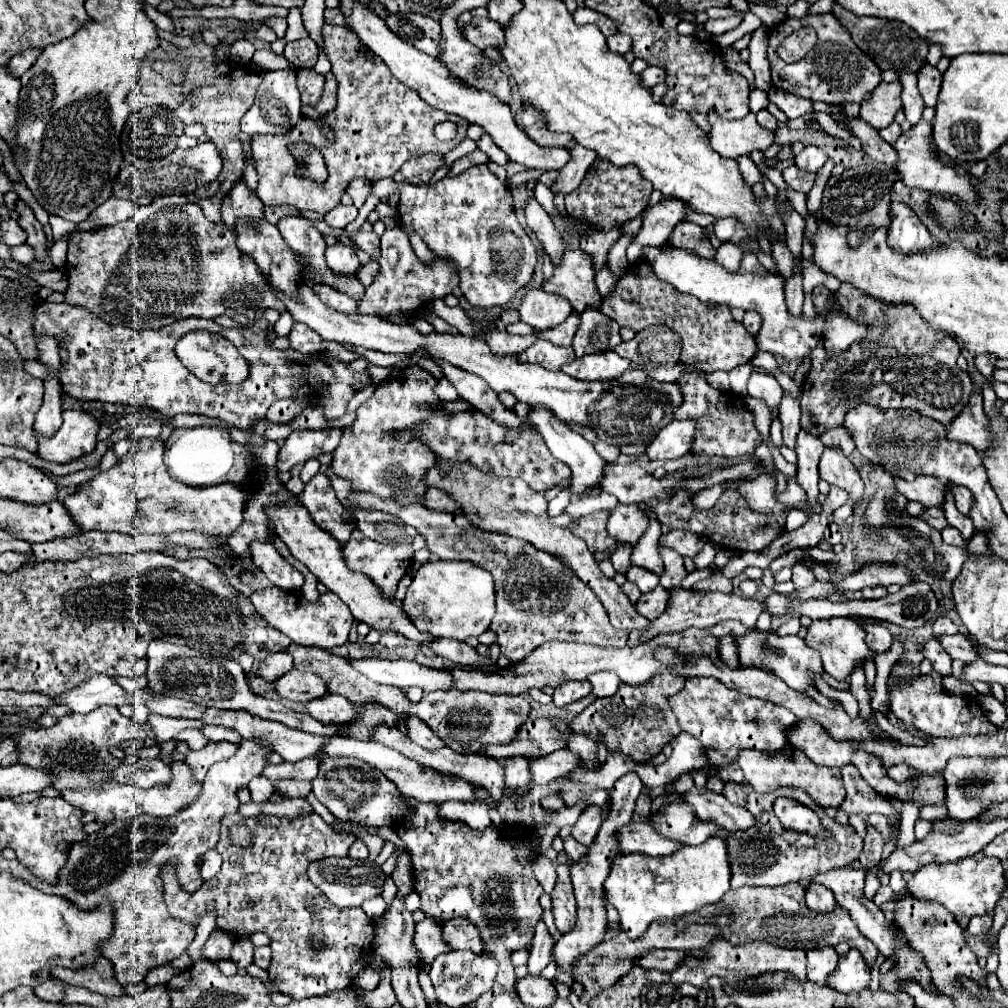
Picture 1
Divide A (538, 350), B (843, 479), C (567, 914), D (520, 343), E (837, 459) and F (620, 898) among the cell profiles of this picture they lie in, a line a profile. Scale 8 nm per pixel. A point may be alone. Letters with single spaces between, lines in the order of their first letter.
A
B E
C
D
F

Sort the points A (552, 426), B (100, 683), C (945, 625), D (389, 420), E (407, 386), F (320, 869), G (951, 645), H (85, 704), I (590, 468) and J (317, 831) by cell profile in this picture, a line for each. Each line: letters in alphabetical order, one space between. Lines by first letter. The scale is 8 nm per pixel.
A I
B H
C
D E
F
G
J

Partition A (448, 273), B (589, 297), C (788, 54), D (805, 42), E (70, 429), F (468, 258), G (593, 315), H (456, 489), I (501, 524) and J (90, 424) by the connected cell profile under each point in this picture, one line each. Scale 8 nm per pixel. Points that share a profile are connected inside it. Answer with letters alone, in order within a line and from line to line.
A
B
C D
E J
F
G
H I

